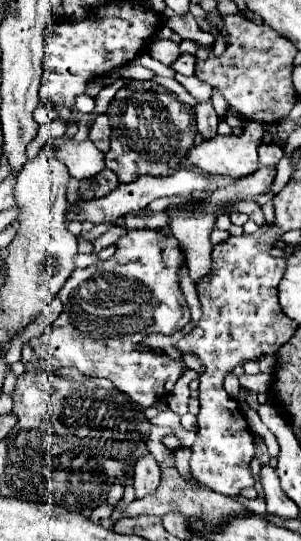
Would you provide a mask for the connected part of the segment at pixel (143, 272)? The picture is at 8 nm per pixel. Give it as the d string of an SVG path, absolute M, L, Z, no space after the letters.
M130 230L116 242L116 252L106 262L96 262L88 268L76 268L74 274L62 286L58 298L64 304L62 314L52 322L50 330L42 336L32 338L30 348L50 362L54 368L76 368L90 378L108 378L118 390L128 394L134 402L144 408L152 406L158 398L164 398L172 392L176 380L184 374L184 362L170 360L166 352L162 358L158 354L140 354L138 344L156 332L156 334L174 334L190 322L190 312L180 290L178 270L184 266L184 254L174 236L166 238L154 230Z

